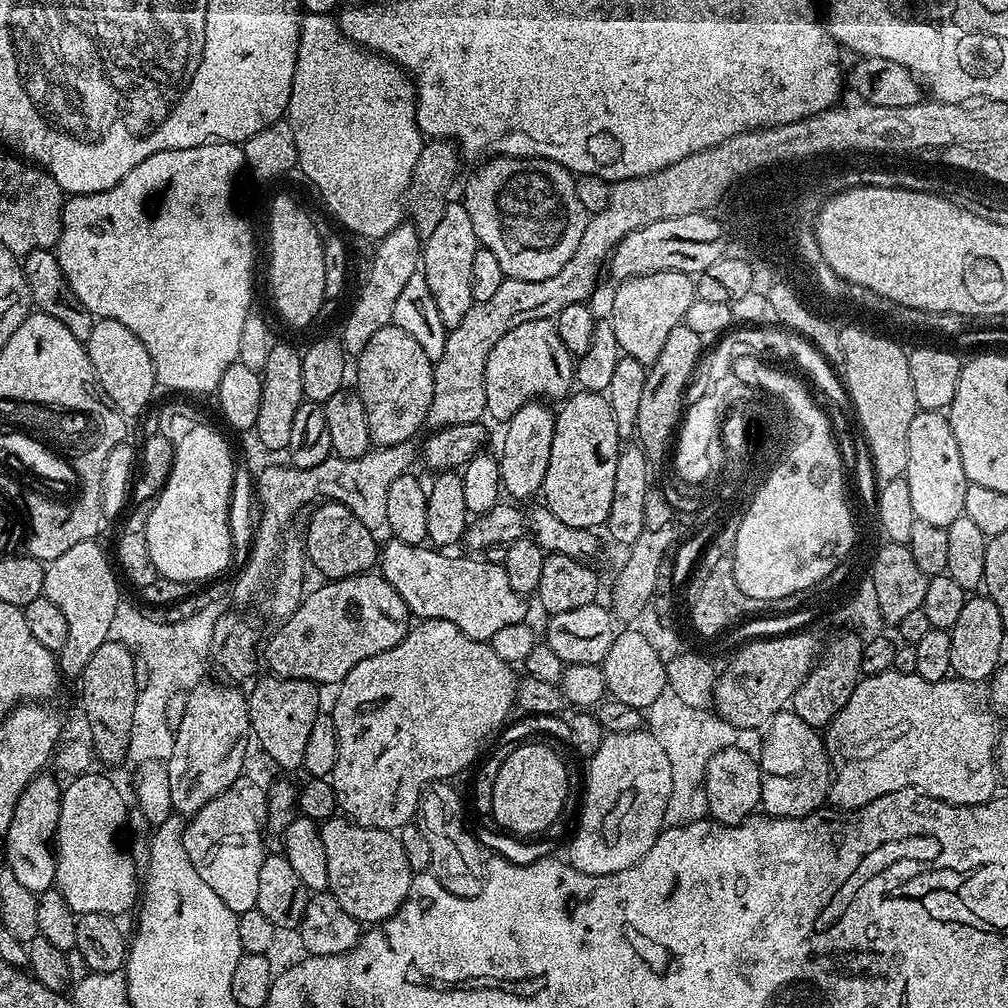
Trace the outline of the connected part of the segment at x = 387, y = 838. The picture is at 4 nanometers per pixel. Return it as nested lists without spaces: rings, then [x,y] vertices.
[[[347,818],[323,821],[320,833],[322,846],[326,846],[326,871],[330,873],[328,891],[338,906],[364,926],[381,924],[397,915],[414,875],[410,862],[406,862],[406,850],[402,850],[399,835],[387,828],[354,824]]]

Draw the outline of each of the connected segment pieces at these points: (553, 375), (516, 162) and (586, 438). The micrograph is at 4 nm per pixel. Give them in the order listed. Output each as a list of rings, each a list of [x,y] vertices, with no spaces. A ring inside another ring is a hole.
[[[535,320],[534,322],[522,322],[522,326],[514,326],[514,330],[510,330],[506,334],[502,334],[502,338],[498,338],[498,342],[494,346],[494,350],[490,350],[490,358],[486,358],[486,412],[490,417],[506,422],[514,414],[518,414],[518,410],[522,410],[522,406],[539,401],[543,398],[545,401],[560,402],[565,399],[573,391],[574,388],[574,357],[571,352],[566,350],[562,338],[558,338],[558,330],[552,320]]]
[[[493,156],[481,164],[484,165],[469,178],[462,196],[479,247],[490,250],[490,254],[498,257],[509,280],[542,282],[542,278],[554,278],[554,274],[570,262],[574,250],[578,250],[582,230],[586,230],[590,219],[590,214],[582,202],[578,202],[578,193],[574,191],[576,176],[558,162],[546,160],[543,156]]]
[[[576,390],[559,405],[554,426],[554,442],[550,446],[550,466],[546,466],[546,478],[542,489],[543,503],[548,511],[558,514],[566,526],[578,526],[593,530],[607,525],[610,502],[614,498],[614,470],[618,470],[618,458],[622,437],[614,426],[614,410],[610,410],[607,395],[599,392]]]

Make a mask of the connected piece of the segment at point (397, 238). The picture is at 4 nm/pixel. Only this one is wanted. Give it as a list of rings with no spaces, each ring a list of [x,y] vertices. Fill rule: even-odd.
[[[401,222],[390,234],[386,234],[375,245],[376,253],[372,256],[372,265],[368,268],[368,281],[360,288],[360,297],[352,304],[352,313],[344,320],[344,336],[342,343],[345,353],[355,358],[382,330],[386,325],[392,323],[394,314],[394,302],[398,294],[402,294],[406,287],[406,281],[410,274],[414,274],[422,264],[422,241],[420,235],[414,230],[414,226],[407,222]]]

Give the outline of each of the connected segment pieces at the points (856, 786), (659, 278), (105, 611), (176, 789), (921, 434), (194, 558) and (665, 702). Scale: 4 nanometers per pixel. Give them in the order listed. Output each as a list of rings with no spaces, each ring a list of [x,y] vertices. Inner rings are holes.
[[[895,670],[861,678],[854,686],[854,694],[850,694],[850,702],[842,706],[822,736],[834,773],[830,780],[831,803],[840,810],[855,810],[903,788],[914,788],[947,804],[985,804],[993,799],[998,789],[998,716],[976,688],[971,680],[926,682],[915,672],[902,674]]]
[[[651,272],[623,281],[612,296],[610,319],[614,326],[614,338],[618,338],[621,353],[646,366],[651,366],[662,354],[670,330],[684,322],[686,310],[697,299],[696,285],[687,272]]]
[[[96,540],[78,542],[78,546],[66,550],[66,554],[61,554],[59,558],[47,561],[44,569],[43,595],[50,598],[50,602],[54,602],[54,606],[58,606],[58,610],[62,610],[63,616],[66,617],[66,646],[58,653],[60,670],[65,677],[79,677],[86,662],[94,654],[94,650],[98,650],[98,646],[102,646],[111,637],[110,622],[114,622],[114,614],[122,599],[120,584],[116,581],[117,569],[114,567],[109,553],[107,556],[98,545]]]
[[[203,682],[197,683],[195,687],[187,693],[188,701],[184,704],[184,713],[180,716],[180,725],[175,725],[174,728],[174,750],[170,754],[168,759],[168,774],[167,778],[164,781],[166,791],[170,794],[170,800],[172,804],[173,811],[177,815],[181,815],[185,818],[190,818],[202,809],[203,806],[206,806],[207,802],[212,801],[218,794],[227,790],[234,781],[241,779],[242,773],[240,772],[244,768],[244,751],[247,750],[248,744],[244,741],[244,735],[247,737],[250,732],[250,725],[248,722],[248,698],[247,695],[242,691],[239,692],[239,687],[233,686],[228,682],[215,682],[216,684],[203,684]]]
[[[917,411],[916,417],[910,422],[910,434],[906,437],[908,447],[908,465],[903,477],[910,486],[910,502],[914,506],[914,514],[922,522],[930,522],[933,526],[948,528],[954,518],[964,514],[966,506],[966,490],[968,479],[966,470],[962,470],[962,454],[958,454],[958,441],[954,438],[954,430],[950,426],[944,412]]]
[[[196,424],[181,440],[175,441],[175,456],[169,478],[149,507],[149,521],[146,522],[146,545],[149,546],[150,561],[159,575],[174,582],[195,585],[198,580],[212,580],[224,572],[224,564],[233,563],[228,511],[231,506],[234,463],[232,452],[220,432]]]
[[[665,694],[646,710],[646,726],[658,738],[666,758],[672,767],[672,793],[666,802],[664,822],[667,827],[677,828],[693,824],[708,816],[708,803],[704,797],[704,771],[715,752],[723,748],[735,748],[741,743],[741,729],[735,728],[708,708],[686,706],[682,698]]]

